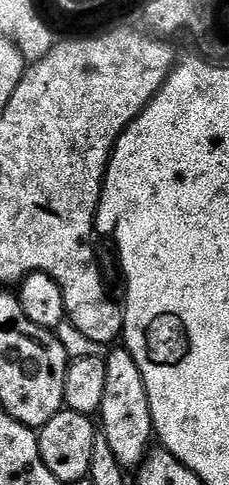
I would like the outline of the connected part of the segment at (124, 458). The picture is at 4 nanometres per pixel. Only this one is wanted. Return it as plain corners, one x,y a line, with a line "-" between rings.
124,348
110,349
105,355
105,367
107,368
107,384
103,392
99,422
105,426
117,426
117,442
115,438
115,453
117,462
123,468
136,468
145,458
151,439
154,437
153,421
151,420
151,408
147,400
147,392
143,384
143,376
135,364
135,360

